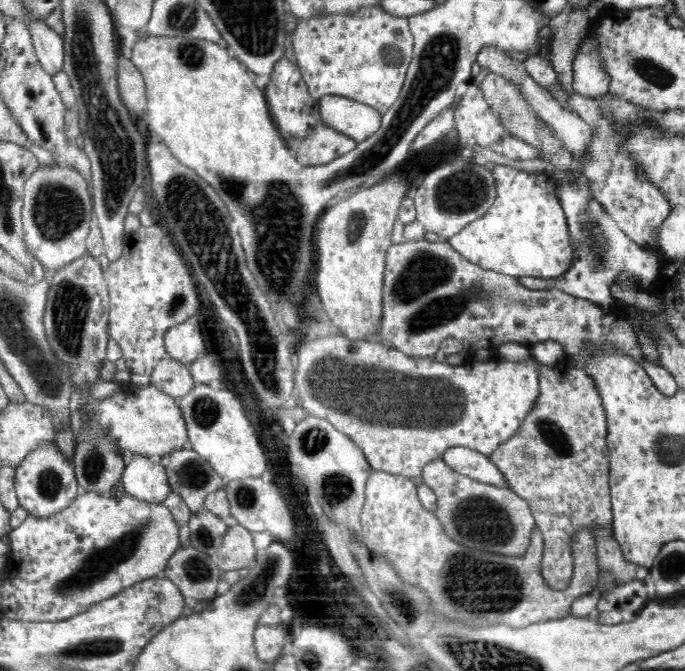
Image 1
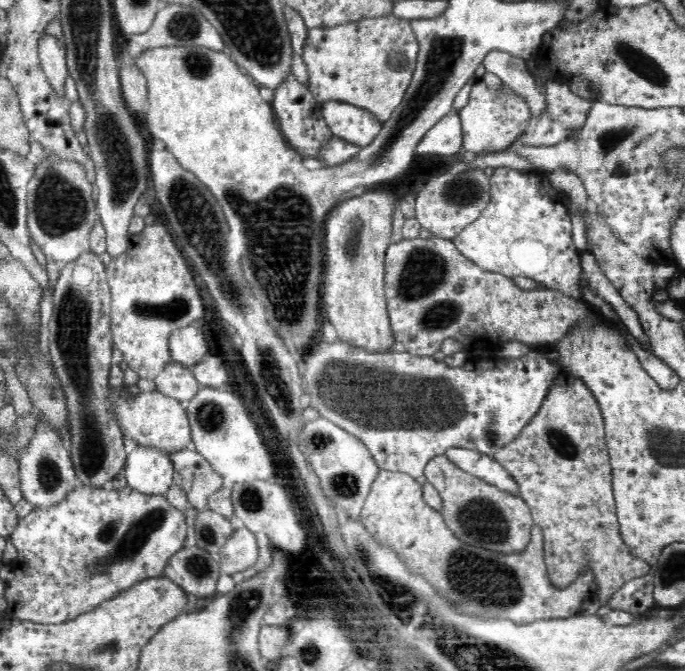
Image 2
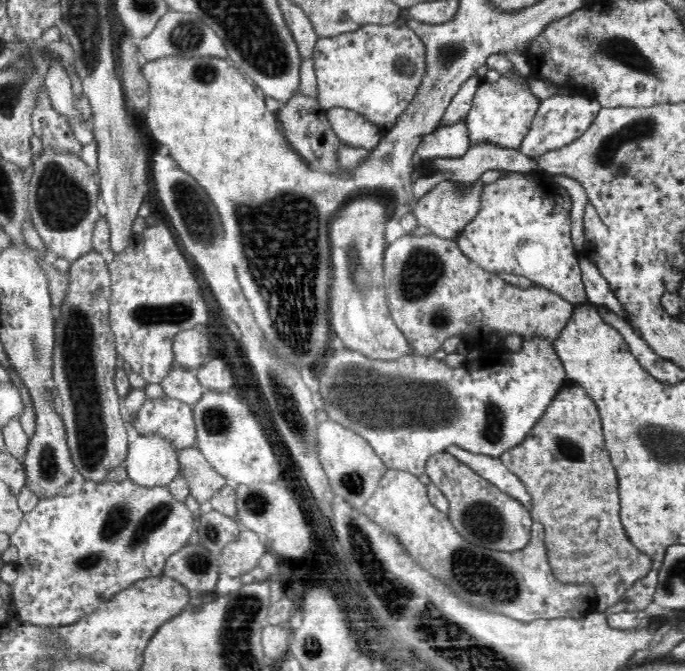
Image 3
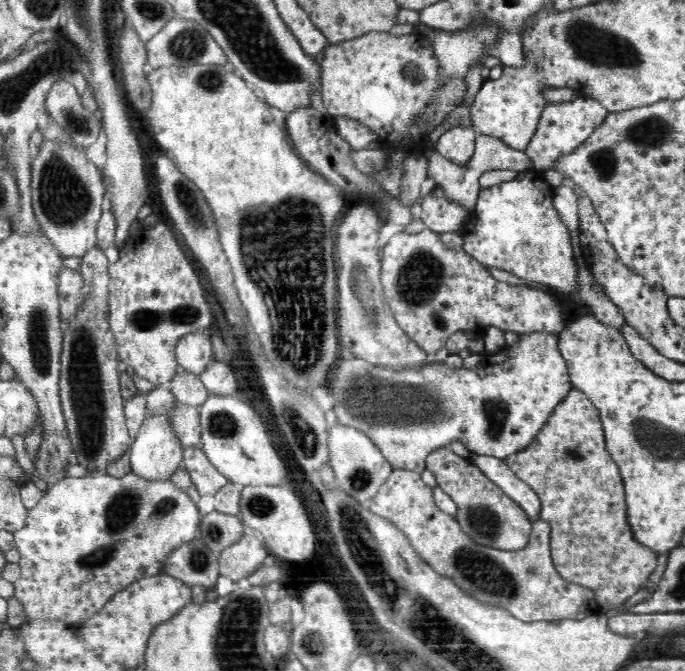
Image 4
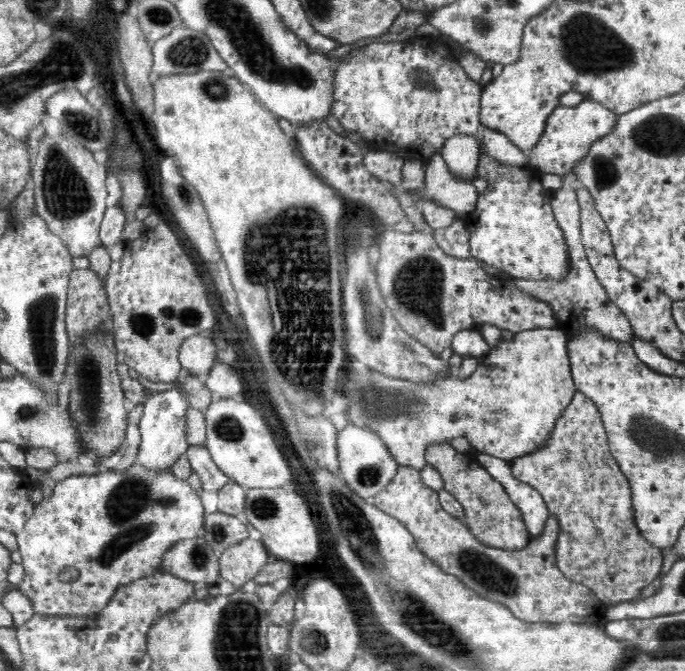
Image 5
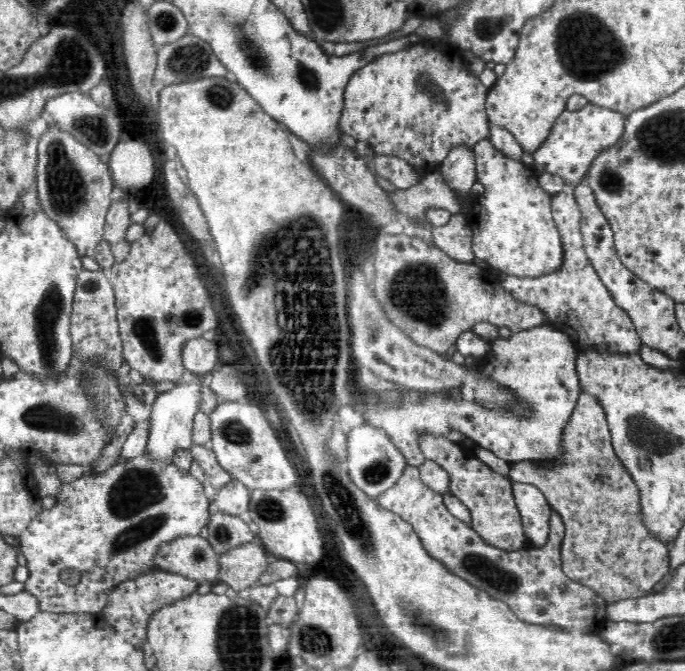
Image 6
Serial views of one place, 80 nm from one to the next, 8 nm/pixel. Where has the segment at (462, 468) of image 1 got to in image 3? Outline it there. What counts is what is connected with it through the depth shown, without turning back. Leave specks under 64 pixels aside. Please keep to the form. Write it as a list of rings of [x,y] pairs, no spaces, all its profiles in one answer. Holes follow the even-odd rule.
[[[452,444],[446,451],[454,456],[454,458],[457,458],[462,464],[469,466],[476,474],[495,484],[502,492],[508,493],[520,501],[526,508],[530,508],[531,496],[526,490],[526,485],[520,480],[518,475],[510,472],[504,466],[499,457],[468,452],[457,444]]]

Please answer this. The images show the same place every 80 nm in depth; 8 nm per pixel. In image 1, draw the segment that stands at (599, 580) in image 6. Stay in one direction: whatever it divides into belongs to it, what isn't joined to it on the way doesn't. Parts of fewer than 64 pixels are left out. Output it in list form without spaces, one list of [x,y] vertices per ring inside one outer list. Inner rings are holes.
[[[567,357],[553,365],[541,364],[539,369],[539,397],[530,414],[524,417],[515,436],[498,445],[488,457],[502,471],[509,488],[529,504],[537,528],[543,534],[543,579],[554,590],[564,590],[570,585],[574,570],[574,550],[571,549],[571,542],[580,529],[588,529],[594,536],[600,572],[608,572],[616,586],[632,580],[643,581],[649,574],[649,568],[640,566],[639,563],[628,562],[614,537],[609,489],[610,455],[606,442],[608,421],[604,403],[600,398],[600,389],[596,389],[596,383],[589,378],[585,370],[570,364]]]

